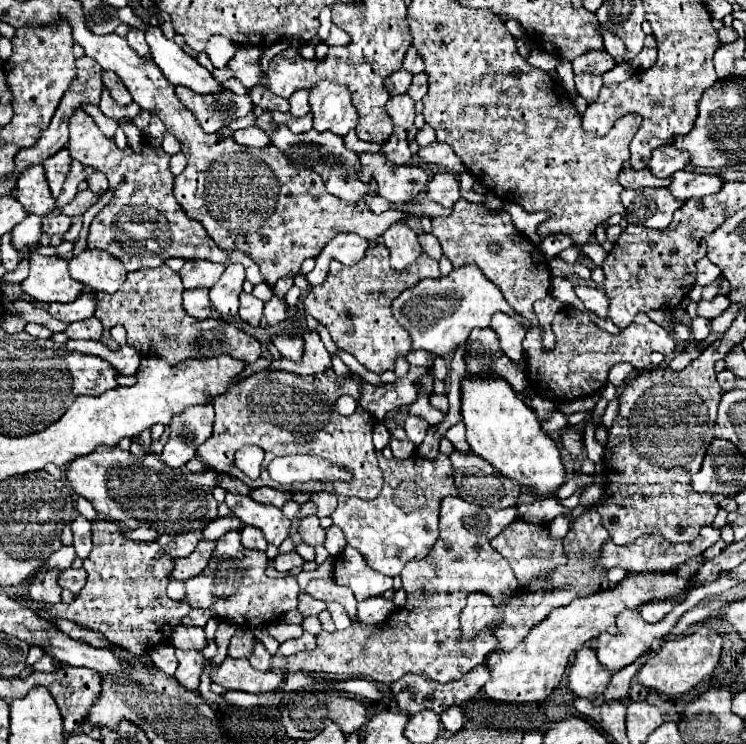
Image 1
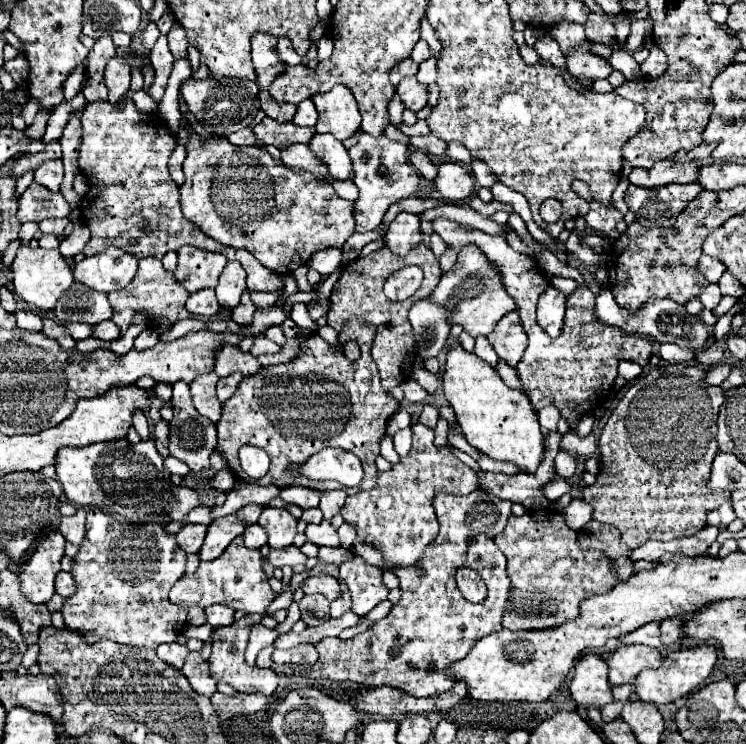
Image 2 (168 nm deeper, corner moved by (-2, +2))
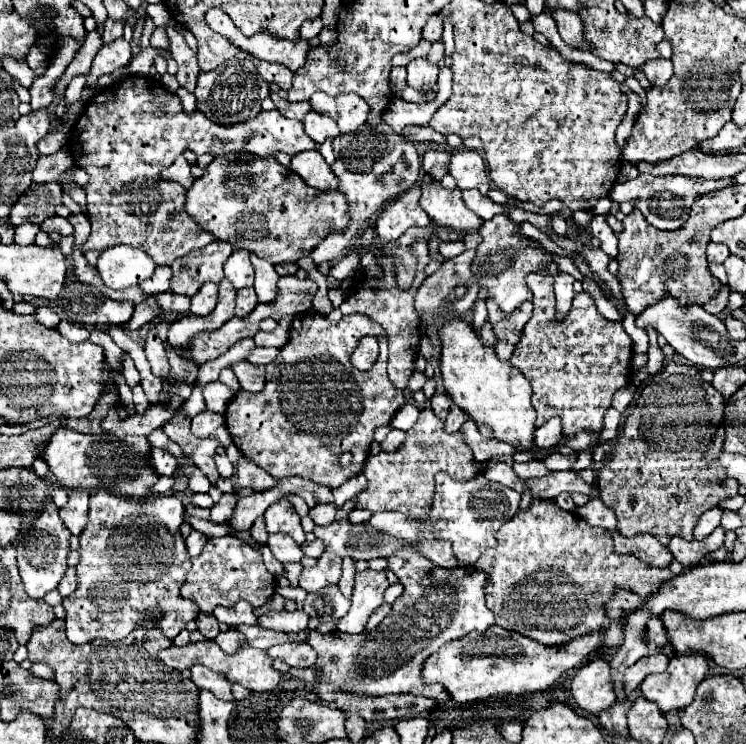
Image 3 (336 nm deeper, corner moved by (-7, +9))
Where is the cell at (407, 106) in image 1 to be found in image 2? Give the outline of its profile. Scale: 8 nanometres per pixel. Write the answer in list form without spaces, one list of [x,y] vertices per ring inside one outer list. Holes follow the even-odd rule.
[[[406,77],[398,83],[396,87],[396,93],[400,95],[402,103],[406,105],[406,109],[418,113],[420,109],[426,107],[426,85],[418,83],[414,77]]]

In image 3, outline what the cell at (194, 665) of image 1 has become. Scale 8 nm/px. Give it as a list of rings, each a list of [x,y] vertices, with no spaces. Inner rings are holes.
[[[195,664],[191,668],[191,680],[197,684],[197,688],[207,688],[217,698],[221,698],[225,702],[233,702],[235,700],[233,692],[231,692],[231,682],[225,676],[217,674],[217,672],[201,666],[201,664]]]

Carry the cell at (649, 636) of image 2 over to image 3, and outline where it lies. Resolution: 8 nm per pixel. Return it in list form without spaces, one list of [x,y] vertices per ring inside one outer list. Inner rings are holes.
[[[633,612],[629,616],[627,628],[625,628],[625,640],[611,658],[611,676],[615,682],[617,700],[625,700],[623,672],[647,654],[647,646],[649,646],[645,642],[645,622],[647,620],[649,620],[649,612],[637,612],[637,614]]]

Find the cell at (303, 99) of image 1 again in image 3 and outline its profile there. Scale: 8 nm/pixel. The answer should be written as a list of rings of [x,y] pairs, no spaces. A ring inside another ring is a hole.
[[[313,110],[305,116],[303,124],[305,124],[305,132],[317,144],[323,144],[327,138],[333,140],[333,138],[337,138],[341,134],[339,128],[337,128],[337,124],[335,124],[335,120],[327,118],[327,116],[321,116],[321,114],[313,112]]]

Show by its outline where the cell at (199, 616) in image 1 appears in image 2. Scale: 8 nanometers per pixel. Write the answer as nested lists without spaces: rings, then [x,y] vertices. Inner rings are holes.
[[[210,605],[204,609],[206,613],[206,621],[212,625],[212,627],[218,627],[218,625],[230,625],[234,621],[234,611],[226,605]]]

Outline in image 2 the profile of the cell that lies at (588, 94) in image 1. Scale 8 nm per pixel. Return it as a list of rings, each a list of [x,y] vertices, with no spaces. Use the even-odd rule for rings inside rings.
[[[588,43],[578,47],[568,57],[568,71],[578,79],[608,79],[612,67],[608,61],[588,51]]]

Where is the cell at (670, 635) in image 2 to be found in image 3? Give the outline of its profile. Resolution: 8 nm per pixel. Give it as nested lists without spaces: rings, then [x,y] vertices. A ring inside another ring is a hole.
[[[651,616],[651,618],[647,620],[645,632],[647,632],[647,642],[649,642],[649,644],[659,646],[659,648],[667,644],[667,632],[663,630],[663,624],[661,624],[661,620],[659,620],[657,616]]]

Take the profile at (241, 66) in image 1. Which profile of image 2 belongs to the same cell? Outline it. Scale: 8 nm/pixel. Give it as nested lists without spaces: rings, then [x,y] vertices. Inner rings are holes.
[[[256,33],[251,39],[252,62],[257,76],[256,83],[258,83],[258,87],[260,87],[260,89],[268,89],[268,87],[270,87],[270,83],[276,79],[276,75],[284,71],[284,63],[278,59],[278,55],[276,55],[274,47],[276,47],[276,37],[272,37],[272,35]]]

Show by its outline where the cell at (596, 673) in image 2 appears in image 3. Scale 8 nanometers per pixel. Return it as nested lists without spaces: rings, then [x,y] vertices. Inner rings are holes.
[[[601,658],[585,664],[571,680],[571,694],[577,706],[589,714],[597,716],[605,708],[611,708],[617,698],[609,674],[609,664]]]

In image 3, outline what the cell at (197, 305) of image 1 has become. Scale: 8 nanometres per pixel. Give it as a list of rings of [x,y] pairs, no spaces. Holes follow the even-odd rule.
[[[207,282],[203,288],[199,288],[199,292],[191,298],[191,312],[197,316],[205,316],[209,312],[213,312],[217,304],[217,284]]]

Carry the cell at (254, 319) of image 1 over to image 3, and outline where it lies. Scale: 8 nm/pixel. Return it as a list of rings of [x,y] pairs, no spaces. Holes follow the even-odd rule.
[[[243,288],[243,290],[237,290],[237,316],[247,316],[249,312],[253,312],[253,308],[257,306],[257,296],[255,296],[255,290],[253,288]]]

